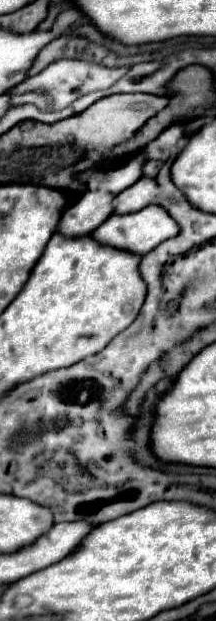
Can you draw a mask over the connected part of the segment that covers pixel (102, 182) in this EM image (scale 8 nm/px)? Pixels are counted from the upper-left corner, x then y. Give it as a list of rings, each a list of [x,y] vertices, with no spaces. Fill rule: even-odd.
[[[139,151],[135,157],[131,157],[125,165],[111,169],[111,171],[85,171],[79,175],[79,179],[91,189],[109,189],[113,193],[121,193],[129,185],[141,179],[143,165],[145,165],[145,151]]]

